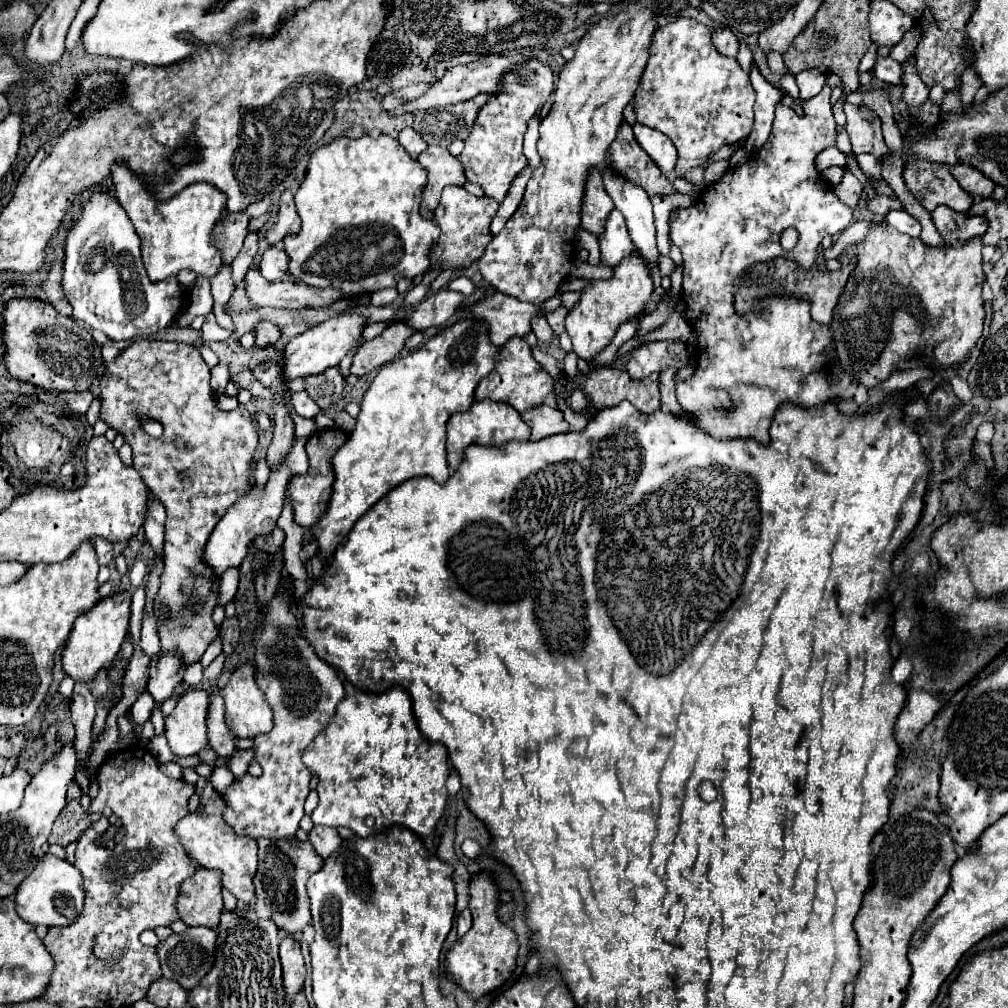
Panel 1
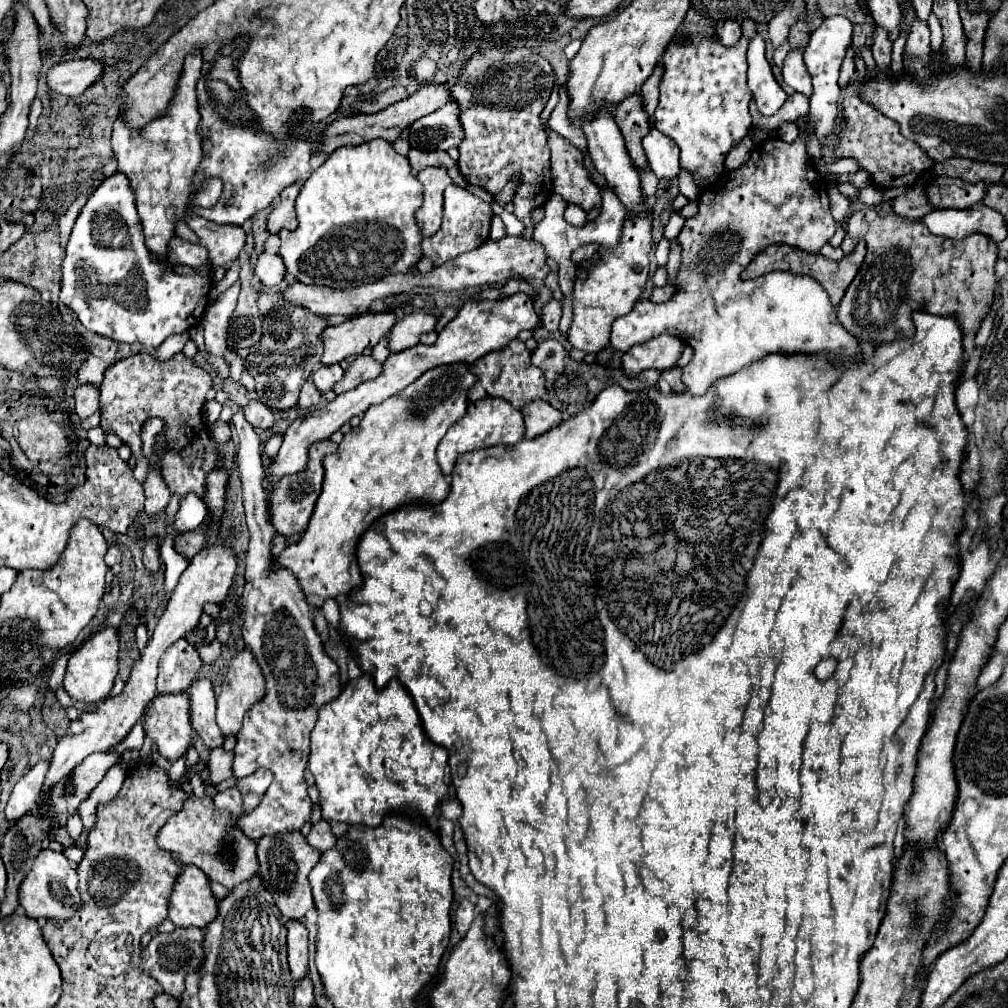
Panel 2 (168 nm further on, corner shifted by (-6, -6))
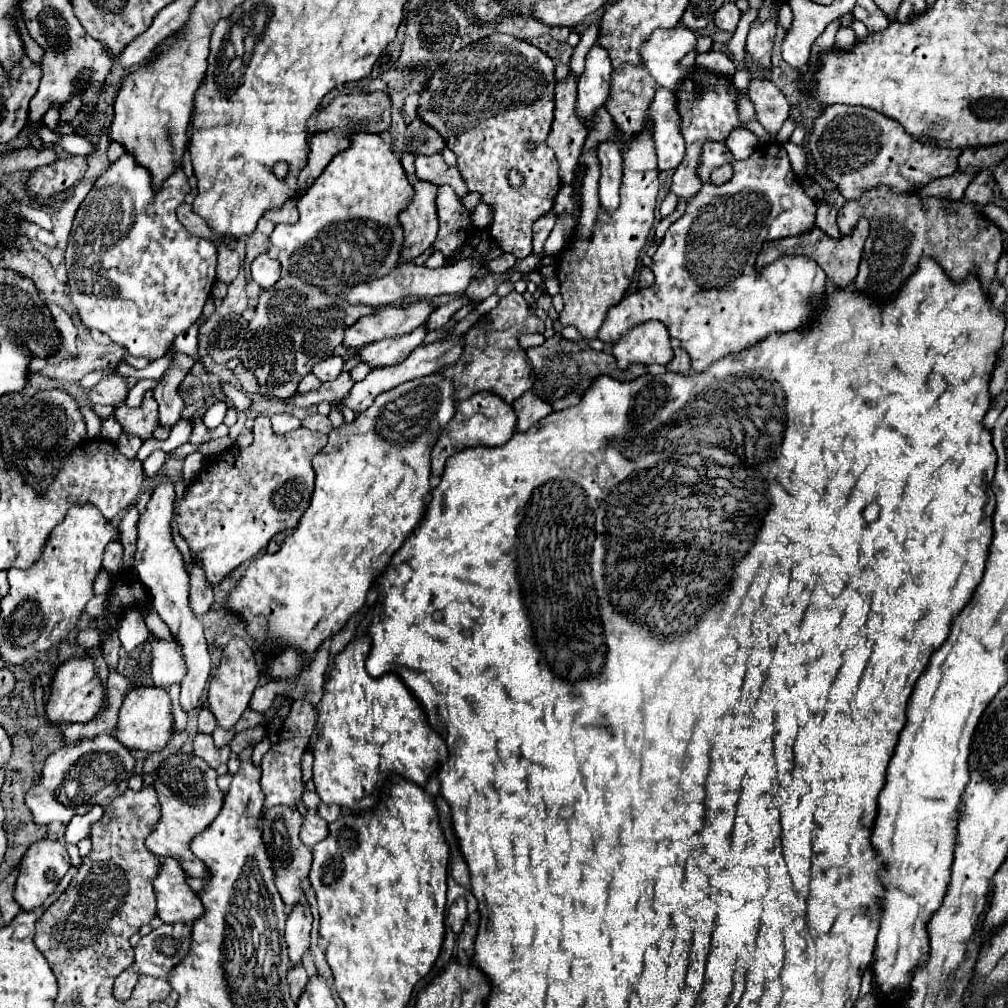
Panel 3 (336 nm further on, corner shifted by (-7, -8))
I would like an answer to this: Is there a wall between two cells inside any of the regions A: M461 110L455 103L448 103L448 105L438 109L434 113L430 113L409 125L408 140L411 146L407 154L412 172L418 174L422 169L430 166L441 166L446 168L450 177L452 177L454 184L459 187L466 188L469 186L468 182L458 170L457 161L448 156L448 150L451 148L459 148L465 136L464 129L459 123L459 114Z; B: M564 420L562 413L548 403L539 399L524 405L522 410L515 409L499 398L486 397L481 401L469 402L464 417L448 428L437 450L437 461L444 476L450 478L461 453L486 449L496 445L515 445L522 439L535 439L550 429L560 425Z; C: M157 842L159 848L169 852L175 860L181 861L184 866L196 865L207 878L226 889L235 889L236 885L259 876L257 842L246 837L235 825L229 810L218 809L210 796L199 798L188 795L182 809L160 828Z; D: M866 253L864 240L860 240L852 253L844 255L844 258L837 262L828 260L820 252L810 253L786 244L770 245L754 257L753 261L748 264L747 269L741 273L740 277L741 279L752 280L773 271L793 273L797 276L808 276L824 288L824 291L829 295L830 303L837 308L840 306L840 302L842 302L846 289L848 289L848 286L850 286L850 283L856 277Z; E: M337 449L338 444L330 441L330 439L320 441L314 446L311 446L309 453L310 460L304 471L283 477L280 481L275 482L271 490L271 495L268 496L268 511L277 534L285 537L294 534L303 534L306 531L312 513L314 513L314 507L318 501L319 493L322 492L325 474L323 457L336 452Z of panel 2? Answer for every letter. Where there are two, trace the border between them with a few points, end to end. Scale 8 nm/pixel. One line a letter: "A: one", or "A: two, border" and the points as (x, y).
A: two, border (411, 147), (441, 149), (447, 152)
B: two, border (521, 410), (524, 424), (525, 437)
C: one
D: one
E: one

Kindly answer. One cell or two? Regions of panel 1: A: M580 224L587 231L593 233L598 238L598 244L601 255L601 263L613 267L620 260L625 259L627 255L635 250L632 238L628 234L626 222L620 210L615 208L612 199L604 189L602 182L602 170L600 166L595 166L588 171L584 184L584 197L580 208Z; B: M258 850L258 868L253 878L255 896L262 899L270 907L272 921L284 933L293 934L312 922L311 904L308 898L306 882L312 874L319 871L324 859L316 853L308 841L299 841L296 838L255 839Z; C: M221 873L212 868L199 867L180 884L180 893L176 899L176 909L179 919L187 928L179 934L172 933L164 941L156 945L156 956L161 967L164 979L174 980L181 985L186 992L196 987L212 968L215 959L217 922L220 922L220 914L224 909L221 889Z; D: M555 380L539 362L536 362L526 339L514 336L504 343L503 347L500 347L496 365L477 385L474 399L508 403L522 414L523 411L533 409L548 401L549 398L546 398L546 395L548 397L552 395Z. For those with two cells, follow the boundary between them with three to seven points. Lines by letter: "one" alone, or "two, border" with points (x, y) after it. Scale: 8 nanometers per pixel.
A: two, border (614, 208), (605, 217), (602, 228), (597, 236)
B: one
C: two, border (187, 927), (200, 925), (216, 930)
D: one

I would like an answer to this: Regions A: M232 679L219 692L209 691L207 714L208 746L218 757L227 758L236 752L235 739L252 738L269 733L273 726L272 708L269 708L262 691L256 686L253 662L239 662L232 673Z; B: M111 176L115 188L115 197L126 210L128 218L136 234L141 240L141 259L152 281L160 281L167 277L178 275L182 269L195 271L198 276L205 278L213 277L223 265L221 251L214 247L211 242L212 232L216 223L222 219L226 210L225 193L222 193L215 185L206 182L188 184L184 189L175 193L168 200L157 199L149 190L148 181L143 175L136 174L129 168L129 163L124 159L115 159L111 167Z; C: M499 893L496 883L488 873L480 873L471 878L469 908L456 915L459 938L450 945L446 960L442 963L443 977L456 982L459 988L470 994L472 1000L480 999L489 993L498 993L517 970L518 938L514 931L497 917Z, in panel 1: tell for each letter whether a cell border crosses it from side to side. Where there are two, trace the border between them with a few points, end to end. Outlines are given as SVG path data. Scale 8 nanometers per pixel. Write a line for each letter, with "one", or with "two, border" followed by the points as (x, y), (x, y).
A: two, border (220, 691), (224, 706), (223, 720), (227, 728), (236, 737)
B: one
C: two, border (469, 908), (471, 924), (464, 934), (459, 937)

